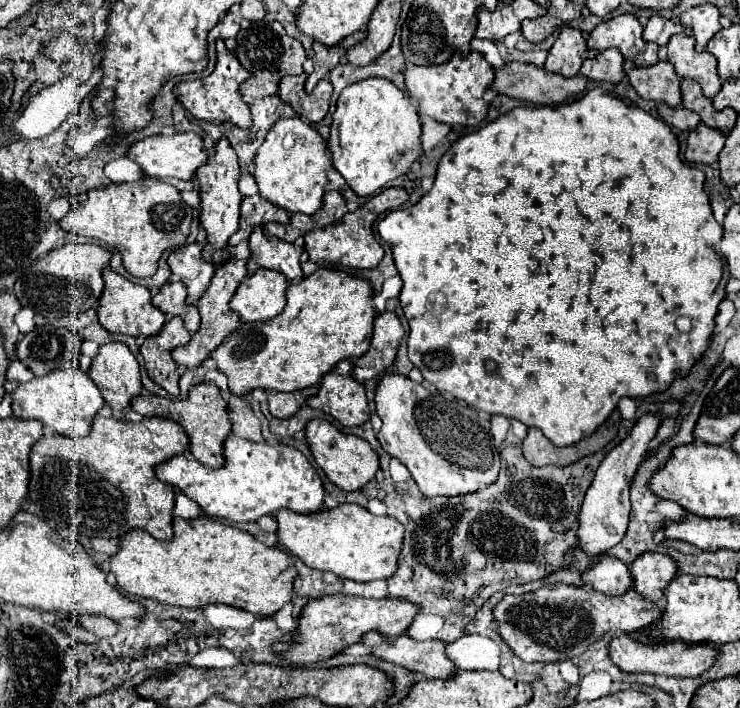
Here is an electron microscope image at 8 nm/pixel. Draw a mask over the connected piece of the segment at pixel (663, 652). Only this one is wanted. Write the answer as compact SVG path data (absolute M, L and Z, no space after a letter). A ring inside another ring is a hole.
M617 634L609 648L611 660L623 670L623 672L651 672L651 674L663 674L663 676L681 676L681 678L697 678L703 672L707 672L717 656L719 648L713 644L687 644L687 642L665 642L661 646L637 646L629 634Z

